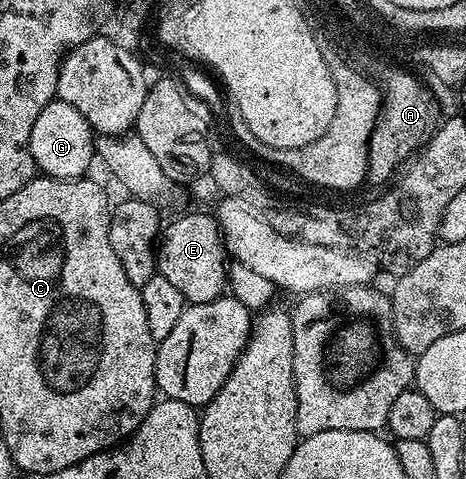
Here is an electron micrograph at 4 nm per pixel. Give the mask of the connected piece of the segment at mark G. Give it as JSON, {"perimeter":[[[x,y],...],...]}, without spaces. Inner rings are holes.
{"perimeter":[[[55,98],[44,109],[40,109],[40,117],[36,117],[36,125],[32,125],[30,152],[34,158],[35,168],[48,179],[80,179],[87,174],[90,162],[96,159],[96,132],[90,122],[72,105]]]}

